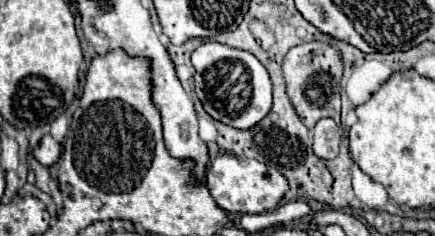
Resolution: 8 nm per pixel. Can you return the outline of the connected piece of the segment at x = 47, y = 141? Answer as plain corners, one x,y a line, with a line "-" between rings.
45,134
39,142
39,146
35,148
33,156
39,164
43,164
45,168
51,168
61,156
61,144
51,134

